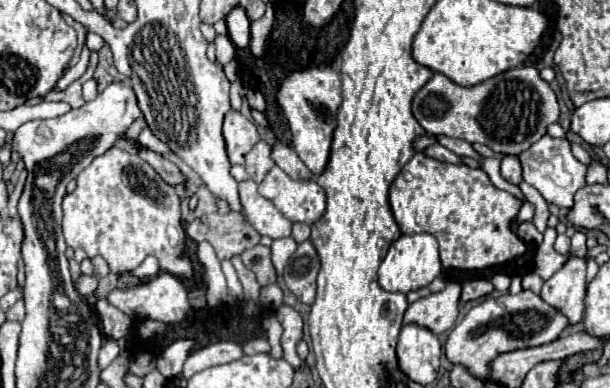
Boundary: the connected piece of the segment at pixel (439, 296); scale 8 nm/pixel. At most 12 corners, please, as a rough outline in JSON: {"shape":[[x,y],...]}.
{"shape":[[461,284],[413,302],[405,324],[441,334],[459,316]]}

